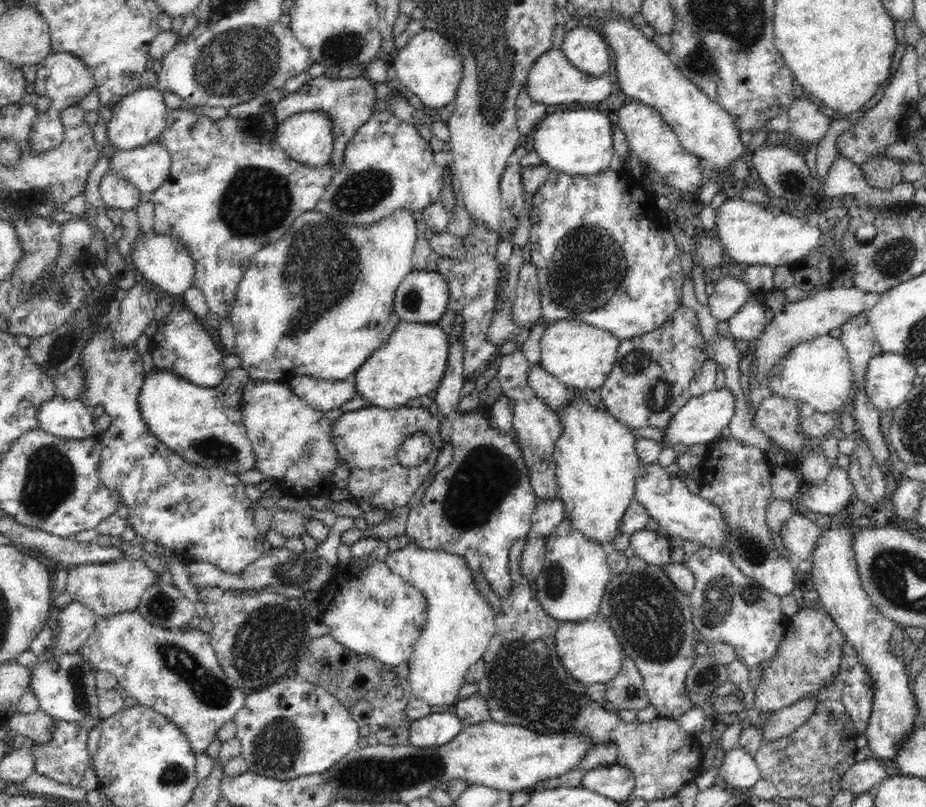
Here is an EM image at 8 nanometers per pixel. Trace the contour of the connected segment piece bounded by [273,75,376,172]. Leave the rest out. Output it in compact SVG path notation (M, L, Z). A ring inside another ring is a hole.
M321 75L317 78L311 78L303 86L295 92L285 93L283 98L275 106L273 119L276 124L280 124L282 120L286 120L288 116L298 114L299 112L322 111L332 119L332 135L334 135L334 152L332 167L334 171L338 171L344 161L344 150L348 143L354 138L356 130L360 128L368 119L369 116L376 112L374 105L376 103L376 93L374 93L374 84L366 80L366 77L352 78L329 78Z

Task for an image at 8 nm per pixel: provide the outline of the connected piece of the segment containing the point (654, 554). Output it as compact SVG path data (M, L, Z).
M642 529L631 534L630 545L635 556L642 558L649 565L664 566L671 562L671 544L668 536L661 531Z

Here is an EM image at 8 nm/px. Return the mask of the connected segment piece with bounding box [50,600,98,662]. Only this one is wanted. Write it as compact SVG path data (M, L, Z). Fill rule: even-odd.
M72 601L62 610L56 612L60 632L57 636L56 650L52 659L64 654L74 654L85 644L94 632L98 617L89 608L78 601Z

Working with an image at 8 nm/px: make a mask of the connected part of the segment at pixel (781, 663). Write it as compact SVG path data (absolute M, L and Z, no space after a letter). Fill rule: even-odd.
M819 605L804 606L794 613L787 622L785 636L778 646L773 658L762 667L760 682L754 688L755 708L767 717L780 708L788 708L800 700L811 698L812 693L831 682L831 678L840 672L841 659L844 656L842 646L847 646L846 637L830 618L830 615Z

